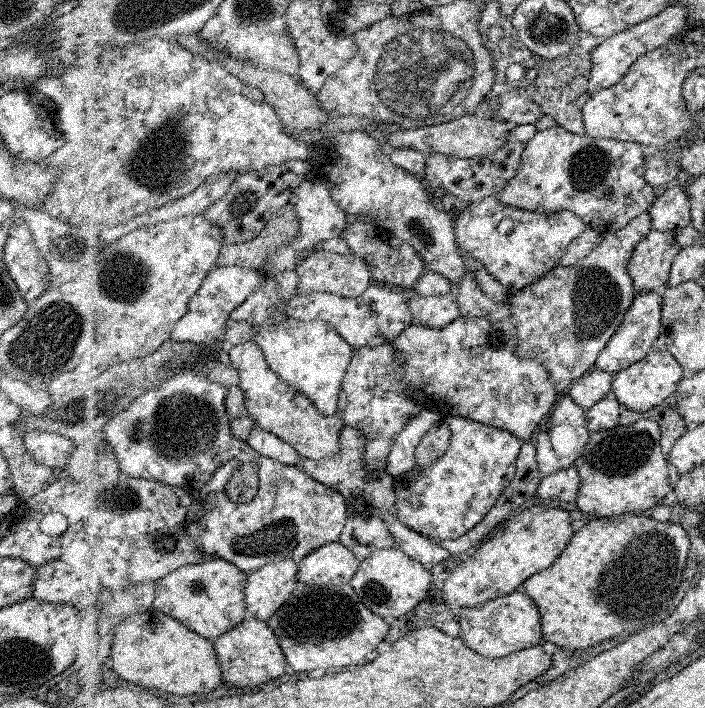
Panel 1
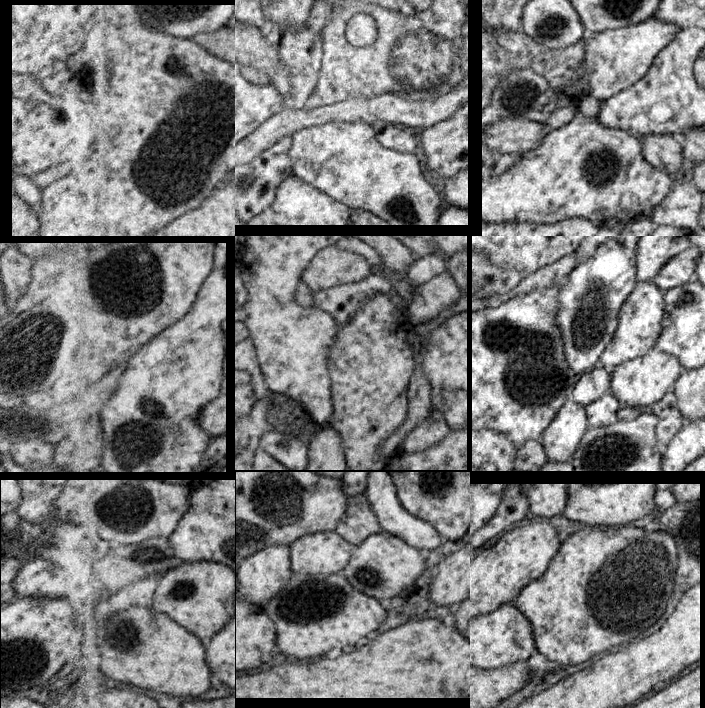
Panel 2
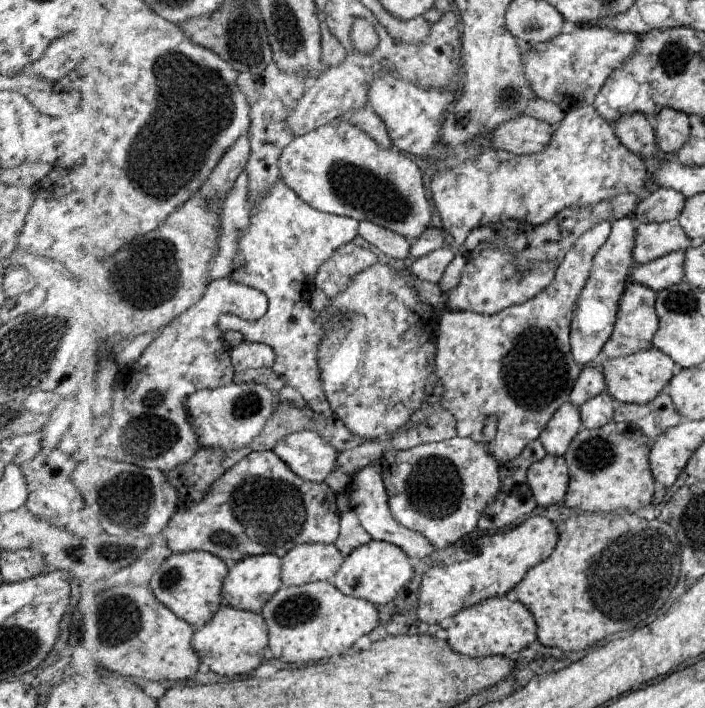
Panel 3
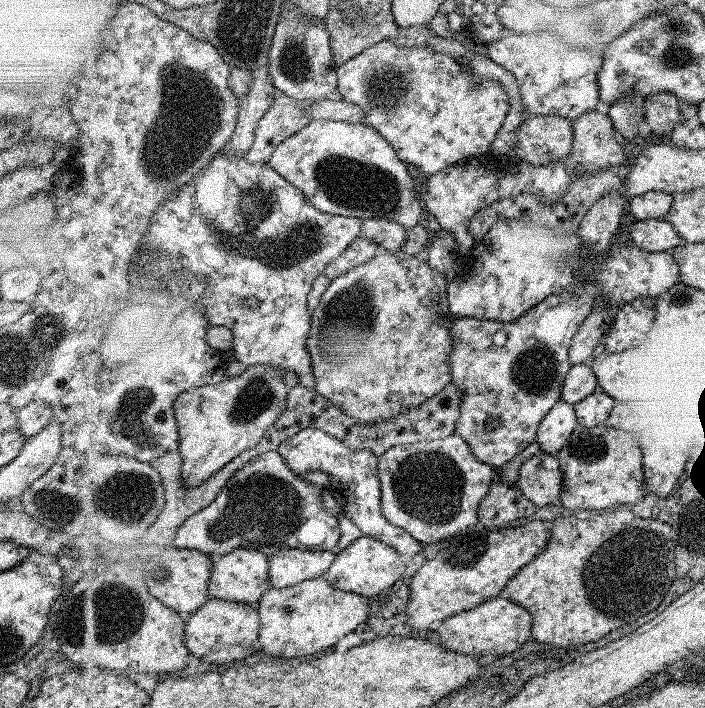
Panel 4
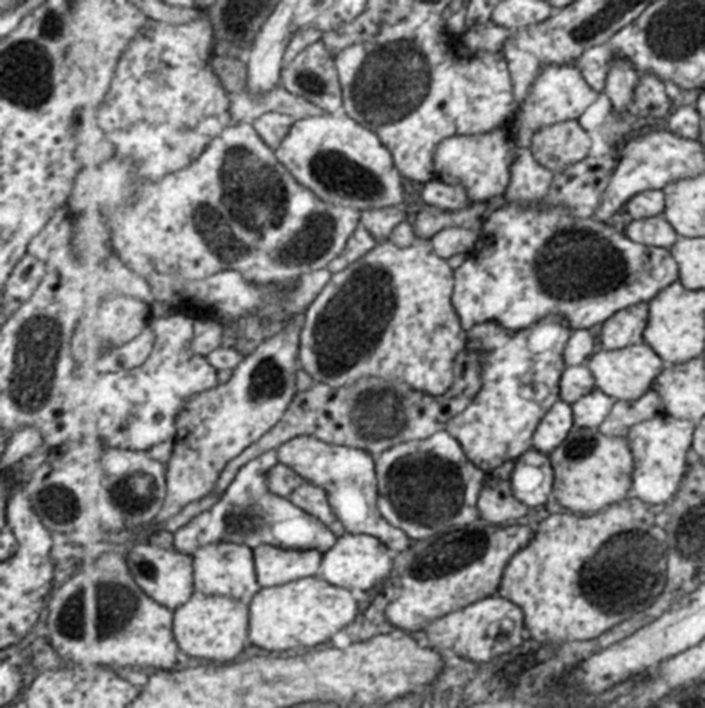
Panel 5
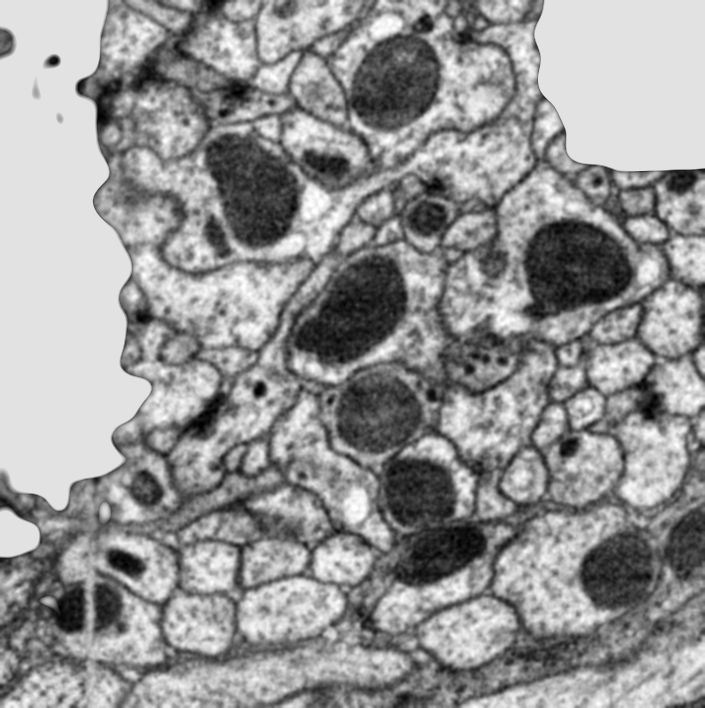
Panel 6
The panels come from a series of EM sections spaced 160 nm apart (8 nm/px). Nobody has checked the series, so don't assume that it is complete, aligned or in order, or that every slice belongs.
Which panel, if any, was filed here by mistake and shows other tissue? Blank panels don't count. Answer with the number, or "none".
none

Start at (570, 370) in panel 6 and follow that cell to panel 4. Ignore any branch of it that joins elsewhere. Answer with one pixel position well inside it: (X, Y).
(583, 382)

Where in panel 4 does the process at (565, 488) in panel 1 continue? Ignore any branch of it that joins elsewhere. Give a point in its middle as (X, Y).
(542, 478)

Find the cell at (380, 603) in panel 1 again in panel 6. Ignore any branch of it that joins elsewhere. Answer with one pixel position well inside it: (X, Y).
(346, 559)

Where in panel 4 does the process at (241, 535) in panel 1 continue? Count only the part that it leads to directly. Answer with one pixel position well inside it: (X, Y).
(266, 507)

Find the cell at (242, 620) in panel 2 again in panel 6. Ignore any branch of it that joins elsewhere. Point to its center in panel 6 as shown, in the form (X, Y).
(204, 625)

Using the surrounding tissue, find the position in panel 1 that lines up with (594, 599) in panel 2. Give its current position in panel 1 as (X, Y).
(599, 588)

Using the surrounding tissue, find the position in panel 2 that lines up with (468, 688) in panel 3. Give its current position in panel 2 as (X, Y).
(469, 677)

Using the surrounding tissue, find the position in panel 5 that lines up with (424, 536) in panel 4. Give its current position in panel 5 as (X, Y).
(424, 536)

